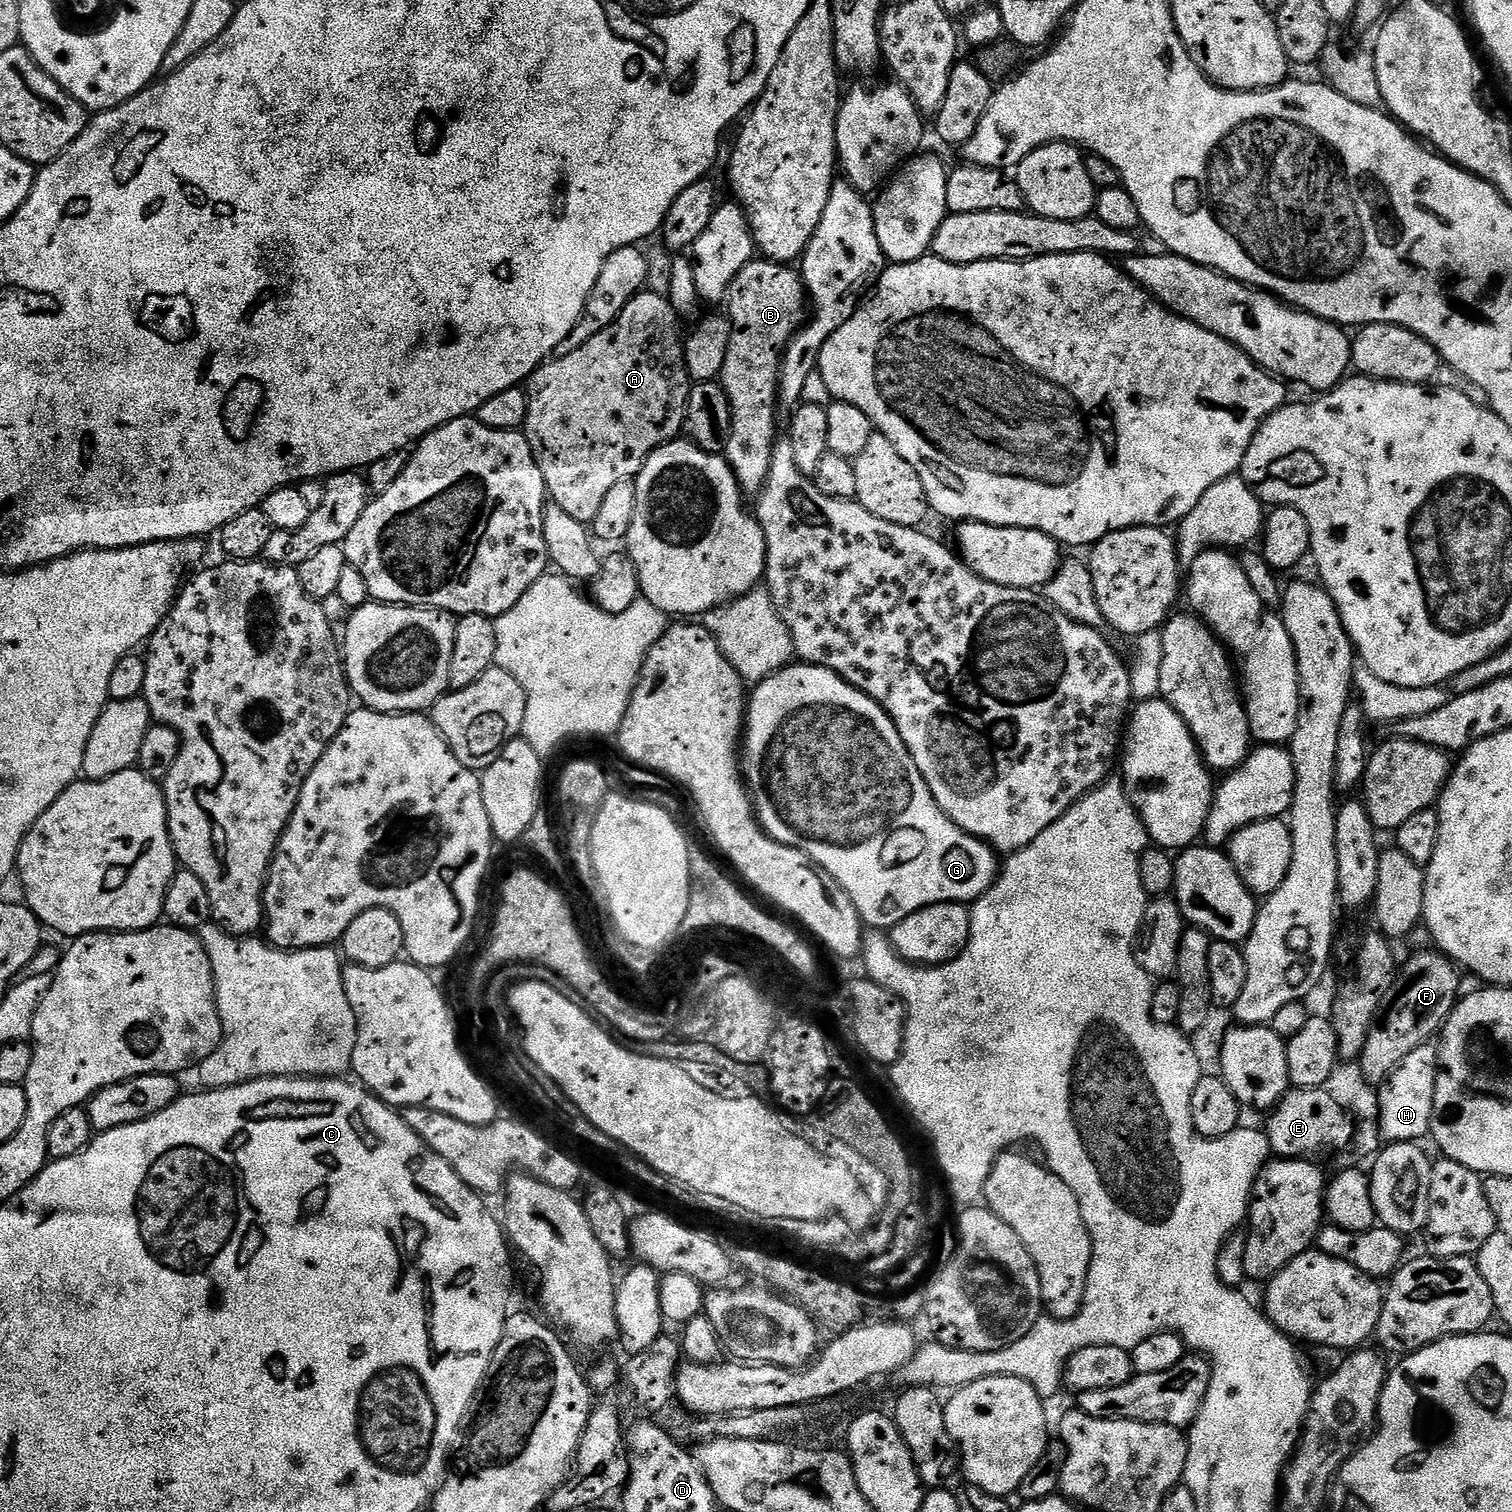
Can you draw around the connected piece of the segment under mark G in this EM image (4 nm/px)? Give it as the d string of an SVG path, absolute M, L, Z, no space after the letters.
M796 662L780 669L773 676L759 681L753 688L756 689L753 692L751 689L750 699L746 704L746 723L742 737L742 775L746 781L748 795L752 797L752 811L769 838L802 850L802 854L809 856L823 872L829 872L836 879L838 886L842 886L842 890L850 898L850 902L854 902L861 921L869 929L890 930L910 914L931 904L967 905L992 888L1002 867L996 849L991 848L985 840L979 840L977 836L962 831L940 809L934 794L930 794L930 786L926 786L918 766L914 766L914 758L906 742L902 742L894 722L886 714L886 710L882 710L882 706L874 702L874 698L847 684L836 672L828 668L819 668L817 664L803 662Z

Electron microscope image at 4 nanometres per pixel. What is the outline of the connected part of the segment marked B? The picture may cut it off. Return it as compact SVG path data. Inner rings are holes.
M753 258L734 278L726 297L727 315L732 323L732 337L726 350L725 362L722 364L718 383L724 388L732 407L732 429L726 459L740 484L741 493L759 493L770 474L770 458L775 446L776 412L780 399L780 362L784 349L793 336L804 327L810 312L808 289L804 287L804 278L795 267L778 264L774 260Z

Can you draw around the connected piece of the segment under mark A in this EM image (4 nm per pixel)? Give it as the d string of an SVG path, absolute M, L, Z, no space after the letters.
M642 290L632 298L632 301L618 314L618 318L606 330L594 334L586 346L578 346L571 354L549 358L528 377L526 391L528 393L528 409L526 410L526 422L523 426L524 437L530 442L530 450L534 454L534 462L538 462L538 470L542 470L544 485L548 491L548 500L553 504L562 506L570 518L578 522L591 525L592 519L602 507L602 497L611 490L617 482L635 480L642 466L648 461L648 456L662 445L677 439L684 432L684 419L686 418L686 406L690 398L690 390L694 381L688 376L686 358L684 357L685 337L680 337L681 313L674 310L674 306L668 301L667 296L659 296L653 292Z

